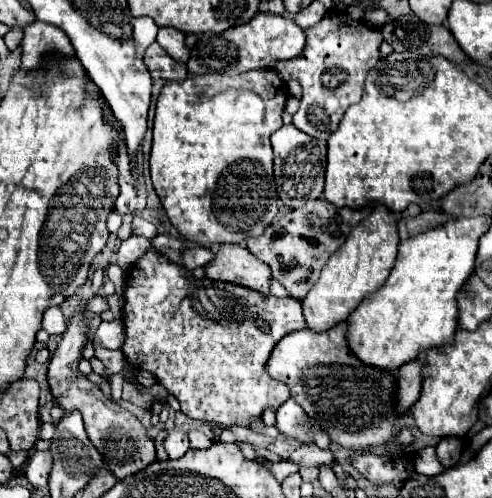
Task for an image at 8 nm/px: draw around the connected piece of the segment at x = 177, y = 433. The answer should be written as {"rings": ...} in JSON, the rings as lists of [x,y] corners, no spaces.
{"rings":[[[173,430],[169,432],[169,436],[165,438],[165,450],[169,454],[169,458],[179,458],[190,449],[189,438],[187,432],[181,430]]]}

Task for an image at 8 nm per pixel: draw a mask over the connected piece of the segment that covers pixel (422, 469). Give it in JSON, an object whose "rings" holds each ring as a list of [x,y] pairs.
{"rings":[[[421,448],[415,456],[415,472],[417,474],[425,474],[425,476],[435,476],[439,472],[443,472],[443,466],[437,460],[435,448]]]}

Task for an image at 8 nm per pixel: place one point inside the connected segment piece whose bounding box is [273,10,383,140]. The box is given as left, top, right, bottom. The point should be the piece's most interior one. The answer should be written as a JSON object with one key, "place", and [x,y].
{"place":[339,52]}

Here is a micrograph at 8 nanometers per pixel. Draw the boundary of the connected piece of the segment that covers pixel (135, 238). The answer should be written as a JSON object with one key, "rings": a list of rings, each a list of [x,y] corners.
{"rings":[[[131,234],[127,240],[121,242],[117,250],[117,264],[135,264],[143,258],[143,254],[151,248],[151,240],[139,234]]]}

